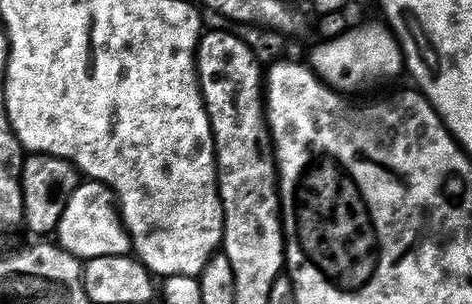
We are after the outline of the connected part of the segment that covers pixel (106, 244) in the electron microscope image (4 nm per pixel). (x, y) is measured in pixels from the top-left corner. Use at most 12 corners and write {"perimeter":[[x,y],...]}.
{"perimeter":[[87,179],[57,244],[84,263],[132,252],[115,193]]}

